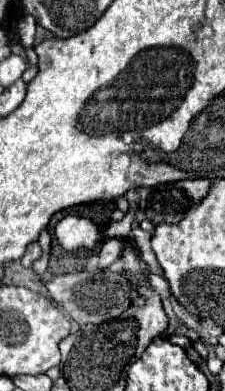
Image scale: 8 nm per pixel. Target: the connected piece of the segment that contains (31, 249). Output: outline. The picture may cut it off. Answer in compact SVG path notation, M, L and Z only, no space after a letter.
M34 242L32 246L28 246L28 250L26 250L26 254L22 256L22 260L20 260L20 262L22 262L26 268L30 268L30 266L32 266L32 262L34 262L34 260L38 260L40 256L42 256L42 248L40 248L40 244L38 244L38 242Z

